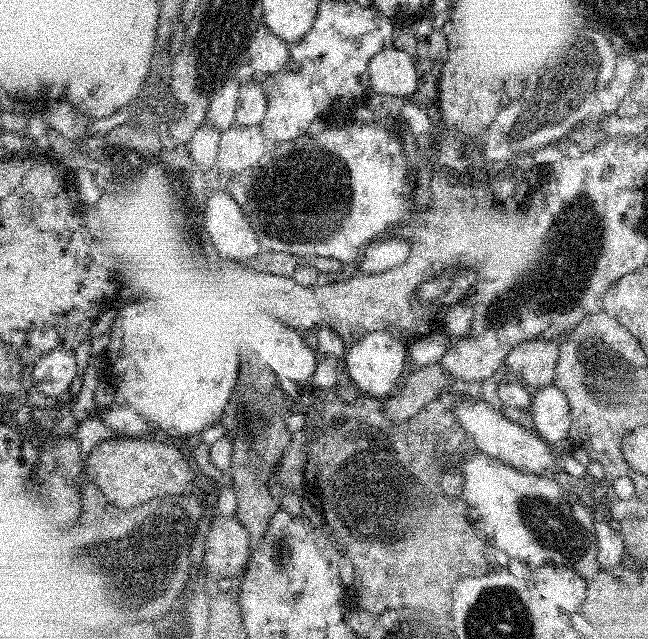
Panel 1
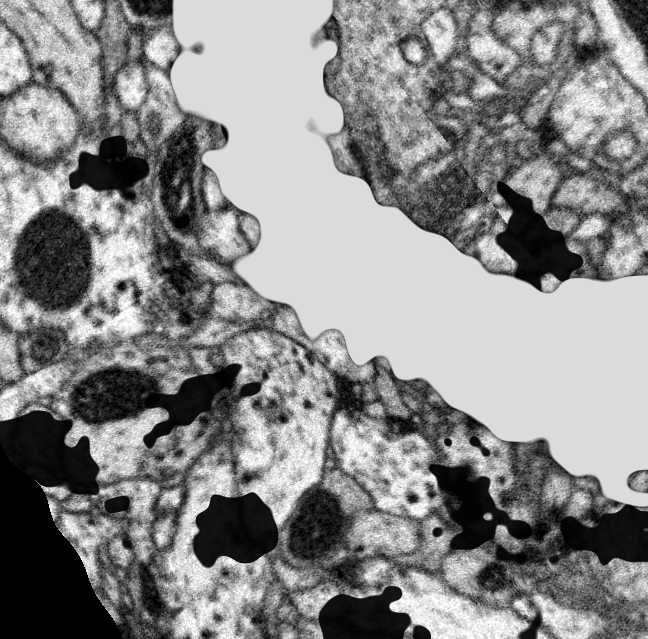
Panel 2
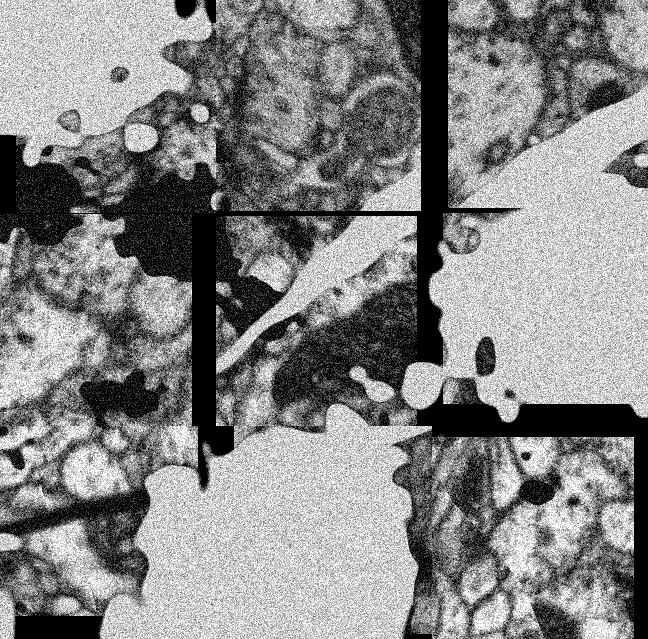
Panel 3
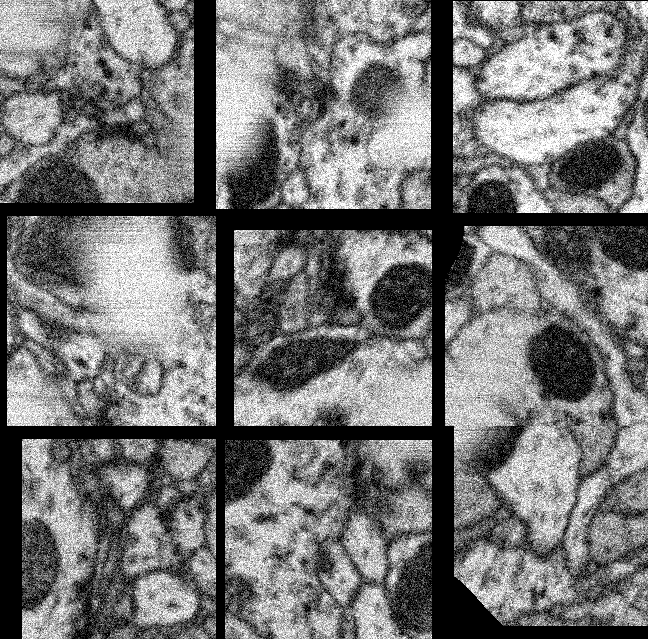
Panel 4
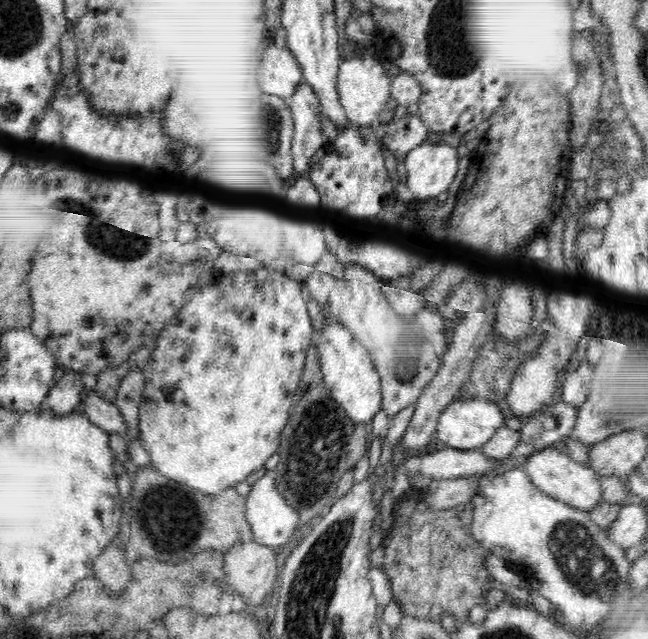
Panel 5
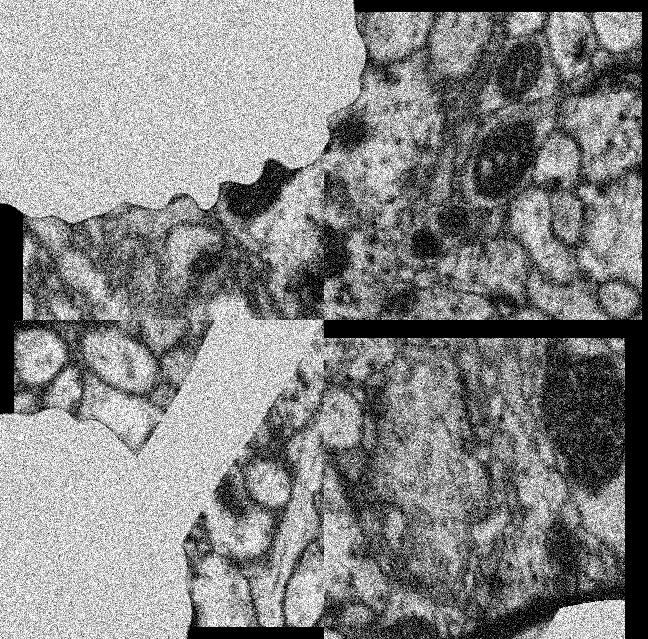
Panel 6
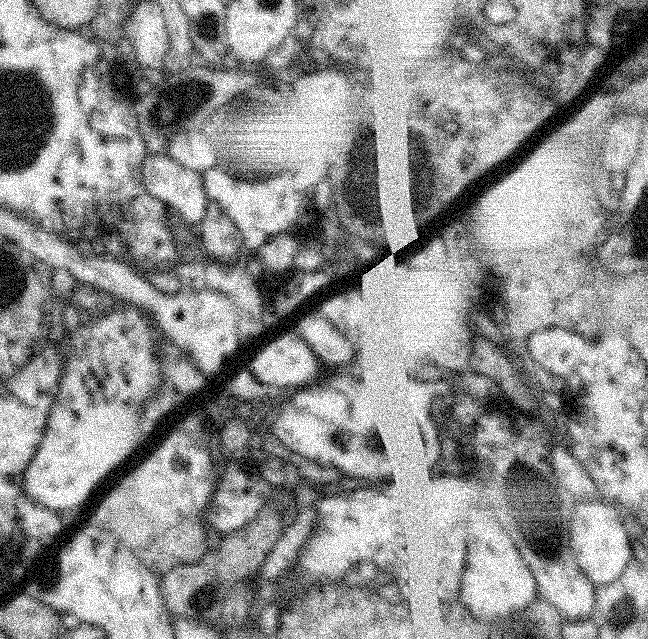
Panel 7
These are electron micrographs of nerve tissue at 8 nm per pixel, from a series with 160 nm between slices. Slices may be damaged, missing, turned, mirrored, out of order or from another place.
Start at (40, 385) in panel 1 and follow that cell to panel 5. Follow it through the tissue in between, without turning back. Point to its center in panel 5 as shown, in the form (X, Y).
(65, 398)

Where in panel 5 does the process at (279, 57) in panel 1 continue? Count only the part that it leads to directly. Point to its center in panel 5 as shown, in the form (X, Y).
(308, 18)

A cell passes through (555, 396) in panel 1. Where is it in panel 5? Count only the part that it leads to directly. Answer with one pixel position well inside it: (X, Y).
(630, 528)

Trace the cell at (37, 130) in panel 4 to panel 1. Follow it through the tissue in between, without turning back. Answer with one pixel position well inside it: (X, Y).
(392, 71)

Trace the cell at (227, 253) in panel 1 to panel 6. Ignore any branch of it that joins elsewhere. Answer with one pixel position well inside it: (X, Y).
(530, 219)

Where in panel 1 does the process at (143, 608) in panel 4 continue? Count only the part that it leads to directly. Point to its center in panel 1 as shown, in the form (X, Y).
(376, 364)

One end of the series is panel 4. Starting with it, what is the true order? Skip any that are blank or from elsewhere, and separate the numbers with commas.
4, 7, 2, 6, 5, 3, 1

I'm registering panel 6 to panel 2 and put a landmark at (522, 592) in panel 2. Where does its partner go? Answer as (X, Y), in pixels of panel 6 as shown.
(242, 283)

